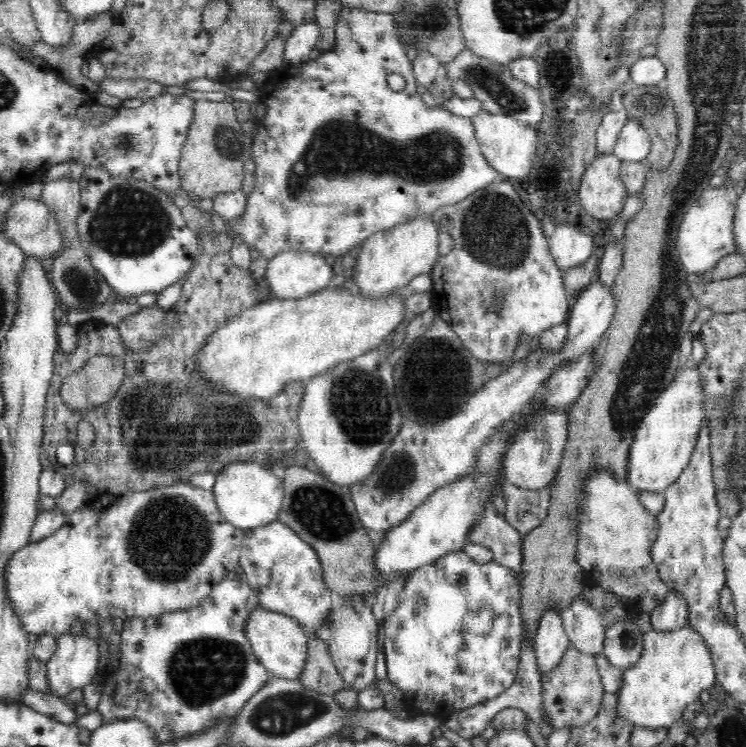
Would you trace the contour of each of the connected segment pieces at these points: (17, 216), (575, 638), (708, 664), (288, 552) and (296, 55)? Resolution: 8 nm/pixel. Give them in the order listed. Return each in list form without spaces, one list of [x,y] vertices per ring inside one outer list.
[[[41,199],[15,202],[5,217],[4,235],[28,258],[42,259],[58,251],[64,243],[55,215]]]
[[[576,596],[560,616],[574,648],[588,655],[602,653],[606,628],[600,613],[586,599]]]
[[[686,624],[671,631],[652,629],[643,634],[643,650],[637,664],[624,670],[617,696],[618,715],[636,728],[670,728],[682,713],[698,706],[699,695],[715,683],[715,666],[704,637]]]
[[[278,519],[261,527],[249,528],[245,530],[242,539],[239,565],[242,566],[241,579],[246,581],[250,588],[253,588],[262,608],[295,618],[301,624],[308,638],[317,635],[336,599],[330,589],[326,587],[318,553],[305,540],[302,540],[300,535],[297,535],[294,530]]]
[[[316,21],[306,22],[294,28],[284,45],[284,66],[302,65],[309,60],[309,52],[315,48],[320,36],[320,26]]]

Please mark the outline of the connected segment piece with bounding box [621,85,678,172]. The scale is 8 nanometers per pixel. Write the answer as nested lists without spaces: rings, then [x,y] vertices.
[[[664,86],[631,87],[627,89],[621,100],[624,111],[631,118],[636,119],[651,137],[651,147],[646,158],[647,165],[651,165],[651,168],[656,172],[666,170],[670,166],[674,152],[676,152],[676,146],[678,146],[678,123],[676,123],[674,103],[666,94]]]

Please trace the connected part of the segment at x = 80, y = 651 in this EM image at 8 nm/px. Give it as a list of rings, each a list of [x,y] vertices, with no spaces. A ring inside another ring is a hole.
[[[59,635],[57,647],[45,665],[52,696],[66,700],[75,689],[82,689],[98,672],[98,641],[86,635]]]

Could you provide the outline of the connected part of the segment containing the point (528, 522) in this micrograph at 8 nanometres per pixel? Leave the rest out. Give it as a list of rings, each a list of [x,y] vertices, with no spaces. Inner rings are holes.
[[[509,483],[500,485],[498,491],[506,501],[505,519],[520,534],[528,534],[545,519],[551,501],[550,486],[530,490]]]

